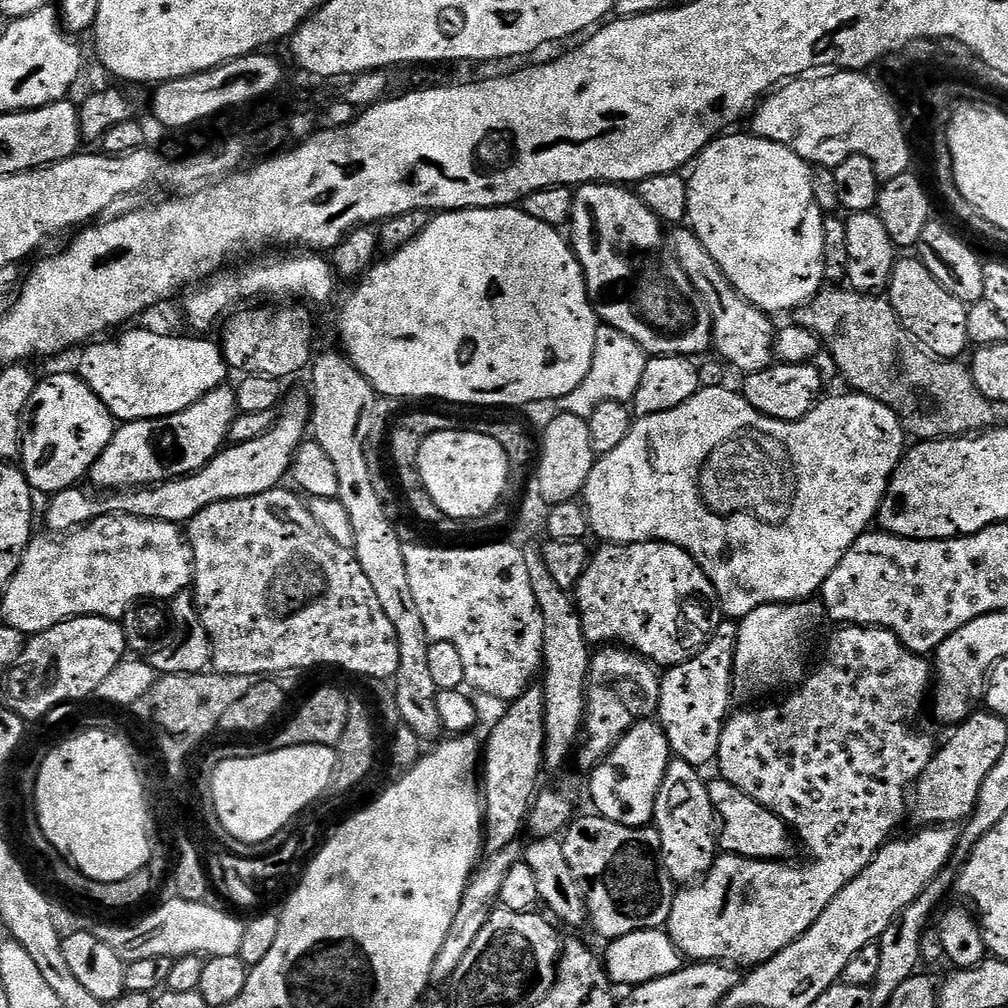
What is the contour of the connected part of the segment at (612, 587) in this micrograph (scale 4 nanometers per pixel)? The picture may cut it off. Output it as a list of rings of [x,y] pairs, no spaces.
[[[647,540],[641,544],[604,542],[599,547],[589,555],[586,570],[574,589],[576,611],[580,613],[589,645],[623,646],[653,665],[664,664],[665,669],[686,662],[704,647],[708,637],[716,631],[718,601],[716,588],[690,554],[660,540]]]

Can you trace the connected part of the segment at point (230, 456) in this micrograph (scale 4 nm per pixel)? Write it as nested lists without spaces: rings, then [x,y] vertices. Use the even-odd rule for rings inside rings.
[[[292,392],[289,396],[287,393],[282,400],[282,411],[269,432],[262,434],[262,438],[225,447],[199,472],[136,491],[121,490],[107,497],[108,504],[96,496],[87,496],[80,486],[57,492],[49,499],[52,501],[49,502],[48,513],[44,516],[48,523],[47,531],[52,534],[66,534],[77,526],[88,524],[96,517],[107,516],[109,513],[183,525],[194,519],[207,504],[246,498],[281,487],[283,480],[280,479],[289,475],[292,458],[309,435],[311,415],[312,405],[305,393],[304,396],[300,392]]]

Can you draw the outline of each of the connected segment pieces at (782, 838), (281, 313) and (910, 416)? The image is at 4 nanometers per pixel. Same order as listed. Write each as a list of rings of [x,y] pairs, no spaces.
[[[723,778],[707,781],[710,802],[716,811],[718,821],[718,844],[725,853],[745,856],[751,860],[783,861],[794,845],[794,836],[784,819],[774,814],[771,808],[762,806],[747,796],[738,786]]]
[[[292,302],[289,304],[292,304],[289,308],[244,306],[233,311],[223,321],[222,329],[224,328],[224,333],[218,337],[218,343],[224,353],[224,360],[228,363],[229,369],[236,371],[237,368],[237,373],[249,376],[262,374],[263,376],[285,378],[284,376],[292,376],[295,372],[302,371],[303,368],[305,371],[311,365],[314,359],[314,351],[312,352],[312,316],[306,309],[299,308],[296,305],[299,303]]]
[[[855,290],[821,291],[802,308],[791,313],[795,327],[805,328],[828,347],[838,371],[853,393],[882,402],[900,419],[909,437],[942,440],[983,432],[995,425],[997,405],[974,386],[974,378],[963,363],[941,360],[921,348],[902,326],[887,299]]]

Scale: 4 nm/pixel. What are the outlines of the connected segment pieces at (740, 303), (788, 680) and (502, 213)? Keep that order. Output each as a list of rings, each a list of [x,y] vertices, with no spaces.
[[[676,226],[671,229],[670,251],[712,315],[712,342],[715,355],[724,363],[731,364],[740,374],[757,372],[769,367],[774,360],[773,317],[767,312],[761,312],[759,308],[753,308],[743,296],[736,293],[691,227]]]
[[[812,598],[790,604],[758,606],[758,610],[746,614],[736,629],[736,653],[732,667],[732,687],[735,695],[760,696],[763,692],[774,691],[780,683],[792,684],[788,686],[799,685],[806,675],[804,659],[808,656],[808,639],[815,634],[818,620],[824,619],[823,603]]]
[[[509,206],[506,208],[461,208],[458,212],[442,212],[431,217],[429,224],[422,229],[417,236],[410,241],[404,248],[398,249],[391,253],[386,260],[373,263],[372,267],[364,273],[362,279],[355,285],[356,293],[345,302],[340,310],[340,340],[343,351],[350,357],[352,364],[365,376],[373,388],[381,397],[384,396],[401,396],[404,400],[424,400],[429,396],[432,400],[449,400],[452,404],[481,404],[484,408],[512,408],[515,404],[532,404],[535,400],[552,400],[559,402],[586,374],[590,374],[590,362],[594,358],[594,338],[598,327],[598,317],[592,308],[592,301],[588,298],[588,287],[584,281],[584,271],[580,265],[580,259],[572,251],[572,245],[567,239],[562,237],[561,229],[552,228],[546,222],[538,222],[538,218],[530,218],[530,214],[524,212],[523,207]]]

